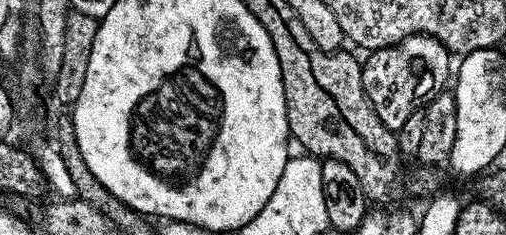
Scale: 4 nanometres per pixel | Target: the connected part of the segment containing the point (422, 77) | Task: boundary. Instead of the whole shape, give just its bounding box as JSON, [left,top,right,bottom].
[361,34,453,132]

